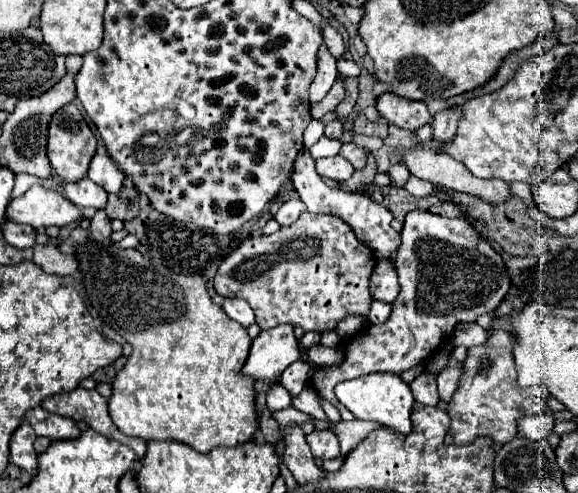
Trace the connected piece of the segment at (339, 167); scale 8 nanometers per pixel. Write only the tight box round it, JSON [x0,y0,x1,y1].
[317,154,355,182]

